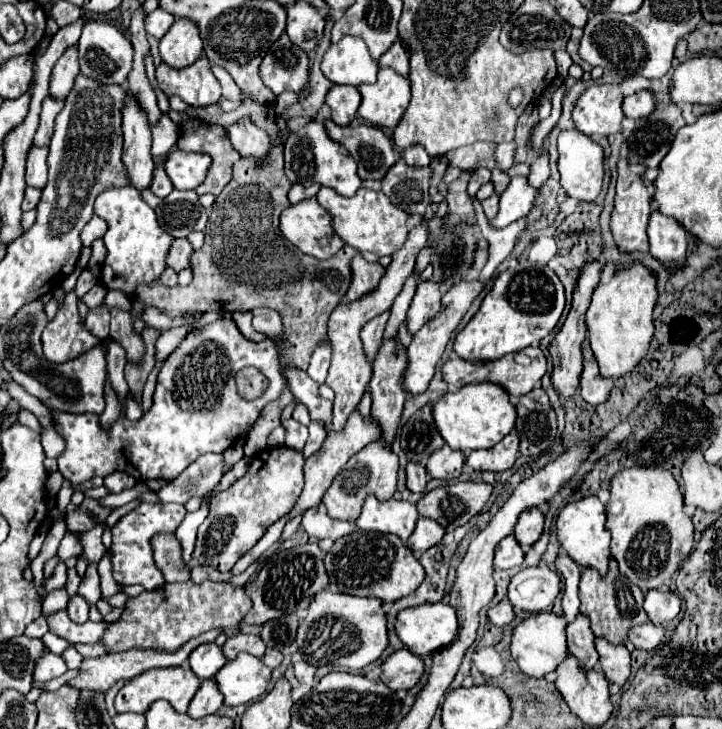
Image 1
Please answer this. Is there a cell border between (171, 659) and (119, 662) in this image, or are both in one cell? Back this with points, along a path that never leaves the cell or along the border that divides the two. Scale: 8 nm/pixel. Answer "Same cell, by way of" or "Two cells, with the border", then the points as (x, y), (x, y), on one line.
Same cell, by way of (132, 659)

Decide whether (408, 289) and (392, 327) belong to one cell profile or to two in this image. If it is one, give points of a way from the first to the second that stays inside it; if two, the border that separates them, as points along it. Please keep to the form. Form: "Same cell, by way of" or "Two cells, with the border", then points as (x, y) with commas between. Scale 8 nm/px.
Same cell, by way of (399, 308)

